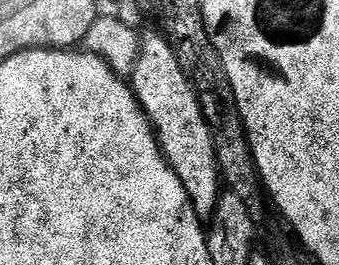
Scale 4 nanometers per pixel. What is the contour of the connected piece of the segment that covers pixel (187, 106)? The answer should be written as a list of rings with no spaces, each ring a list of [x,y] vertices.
[[[143,33],[141,35],[141,50],[132,75],[132,89],[135,98],[142,106],[142,111],[146,113],[147,120],[154,127],[154,134],[158,137],[158,147],[162,149],[166,162],[174,169],[176,176],[180,176],[180,180],[190,197],[190,203],[194,206],[194,211],[197,212],[199,218],[209,219],[216,208],[220,193],[220,175],[216,152],[214,151],[214,137],[210,131],[210,126],[206,123],[206,117],[202,115],[202,109],[198,103],[198,94],[191,86],[190,79],[180,68],[180,60],[165,33]]]

